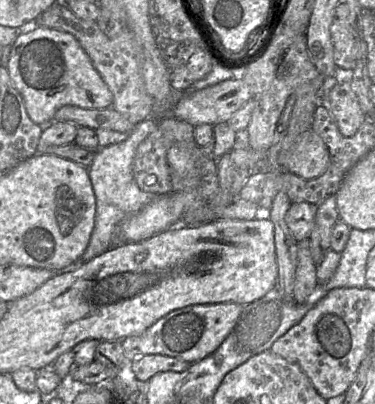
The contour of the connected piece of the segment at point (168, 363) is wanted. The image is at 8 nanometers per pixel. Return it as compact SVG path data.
M145 355L131 362L131 371L140 382L147 383L154 375L161 372L183 372L190 363L164 355Z

